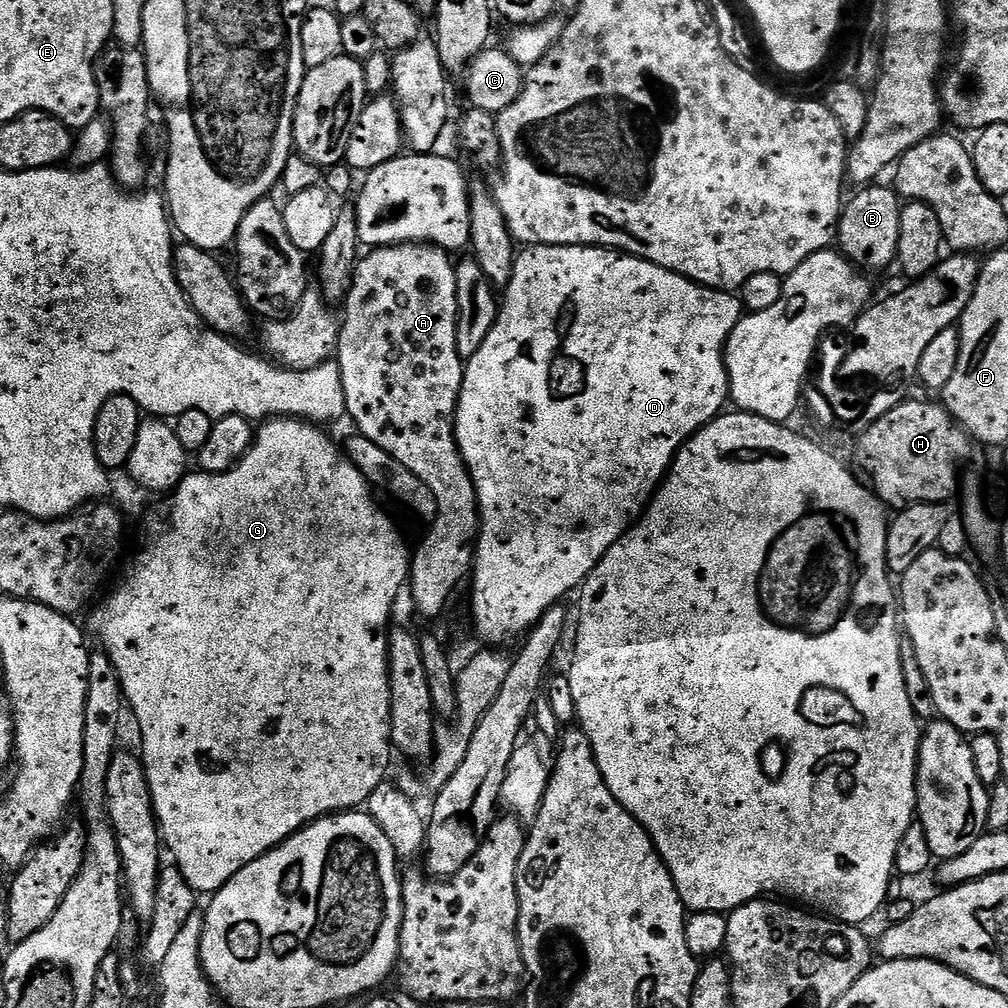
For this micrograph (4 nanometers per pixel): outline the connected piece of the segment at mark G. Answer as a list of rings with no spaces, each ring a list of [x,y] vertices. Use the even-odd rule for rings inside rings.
[[[273,418],[259,425],[255,433],[255,440],[243,459],[228,472],[212,475],[203,470],[197,471],[197,476],[188,474],[179,484],[179,487],[171,493],[172,509],[153,526],[149,532],[140,536],[140,549],[136,552],[136,561],[128,572],[128,577],[117,586],[116,592],[112,592],[104,600],[104,605],[92,616],[92,628],[100,639],[99,647],[110,658],[110,662],[118,670],[120,685],[124,691],[124,698],[127,707],[136,715],[136,724],[140,727],[140,740],[144,743],[142,759],[146,778],[152,795],[152,805],[156,811],[156,823],[160,826],[160,834],[163,843],[172,851],[171,858],[181,874],[197,894],[215,894],[224,885],[238,874],[250,862],[254,862],[259,856],[265,856],[288,840],[293,834],[300,831],[315,820],[321,820],[323,816],[331,816],[349,810],[359,809],[367,805],[368,799],[374,790],[378,789],[380,783],[386,780],[389,775],[388,763],[394,757],[392,746],[392,731],[390,730],[390,678],[388,677],[388,634],[392,620],[392,603],[400,596],[400,587],[407,585],[410,580],[410,548],[404,545],[402,537],[396,533],[392,520],[386,513],[380,512],[378,505],[372,501],[373,489],[367,480],[364,479],[355,466],[347,459],[342,458],[342,448],[335,444],[327,436],[323,427],[317,426],[307,420],[293,420],[291,418]]]

